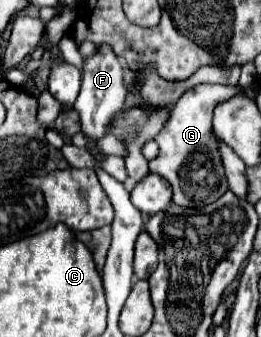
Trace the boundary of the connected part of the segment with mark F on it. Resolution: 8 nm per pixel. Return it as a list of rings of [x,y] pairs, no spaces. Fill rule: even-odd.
[[[96,45],[96,53],[84,59],[82,65],[82,89],[76,99],[74,109],[80,115],[80,131],[90,139],[102,139],[106,135],[106,127],[114,121],[114,117],[122,111],[126,97],[124,87],[124,65],[108,49],[108,45]]]

